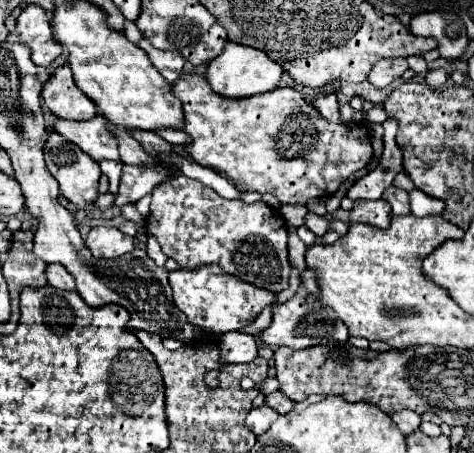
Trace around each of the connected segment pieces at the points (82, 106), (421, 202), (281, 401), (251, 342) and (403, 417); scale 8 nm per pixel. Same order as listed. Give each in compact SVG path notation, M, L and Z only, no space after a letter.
M59 67L51 75L51 79L43 85L41 97L47 109L61 119L89 121L97 113L95 103L91 103L91 99L75 87L73 73L69 67Z
M419 189L409 191L409 205L411 205L411 213L415 213L415 217L441 215L441 211L443 211L443 203L431 199L429 195L423 195Z
M275 391L275 393L267 395L265 405L273 407L277 413L287 413L287 411L291 411L291 409L293 409L293 405L295 405L295 403L293 403L289 397L285 397L281 391Z
M231 331L221 335L219 347L221 347L221 357L225 363L233 363L233 361L247 363L258 356L256 337L239 331Z
M399 411L399 413L393 415L393 421L397 423L397 427L399 427L405 435L411 435L411 433L417 431L419 425L421 425L419 415L413 413L413 411Z

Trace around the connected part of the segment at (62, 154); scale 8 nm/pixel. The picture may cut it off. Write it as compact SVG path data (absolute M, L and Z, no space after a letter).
M55 133L49 135L43 151L45 151L47 169L51 169L51 175L59 181L61 195L67 197L77 207L93 205L95 199L99 197L99 177L101 177L99 165L87 153L79 151L79 147L75 147L73 143L67 143L67 139L63 139L61 135L55 135Z

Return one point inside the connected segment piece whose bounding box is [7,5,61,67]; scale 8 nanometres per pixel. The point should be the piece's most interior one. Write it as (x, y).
(33, 28)

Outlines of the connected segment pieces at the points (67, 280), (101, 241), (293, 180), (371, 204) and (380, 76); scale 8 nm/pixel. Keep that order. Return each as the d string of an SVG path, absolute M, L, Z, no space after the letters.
M51 263L47 267L47 279L49 279L49 285L57 287L57 289L63 289L63 291L75 291L75 281L73 281L73 275L59 263Z
M93 227L85 243L97 259L101 257L113 259L123 253L135 251L135 237L129 237L115 227Z
M183 73L173 83L173 93L183 103L183 131L191 137L191 143L183 149L199 165L217 171L239 191L271 193L279 203L305 205L309 199L333 195L349 175L363 169L373 157L369 131L365 127L327 123L295 89L275 89L251 99L227 99L213 93L205 77L197 73Z
M359 199L351 209L351 223L367 223L367 225L387 229L391 223L391 217L393 213L385 199L375 199L375 201Z
M383 59L383 61L379 61L379 63L371 69L369 81L371 81L375 87L385 87L385 85L393 83L395 79L399 79L407 69L409 69L407 59Z

